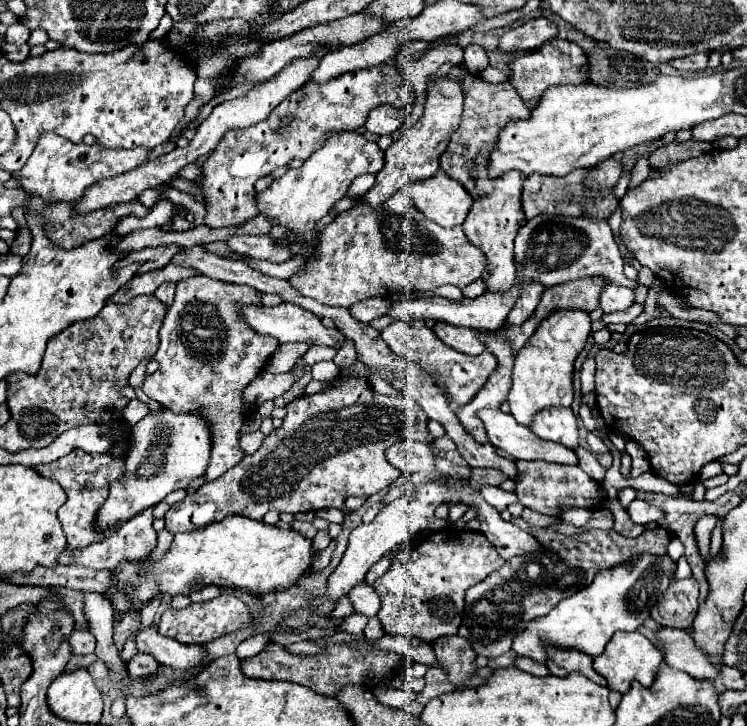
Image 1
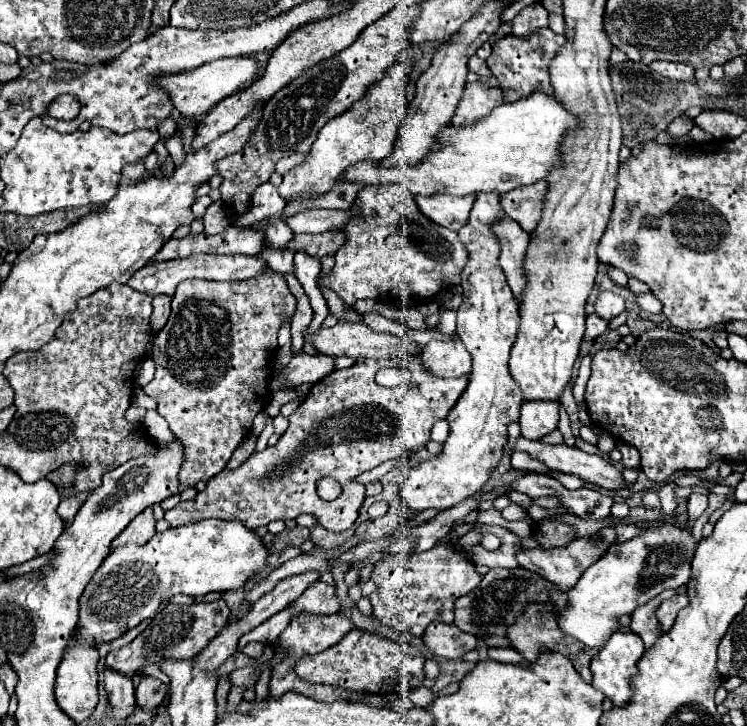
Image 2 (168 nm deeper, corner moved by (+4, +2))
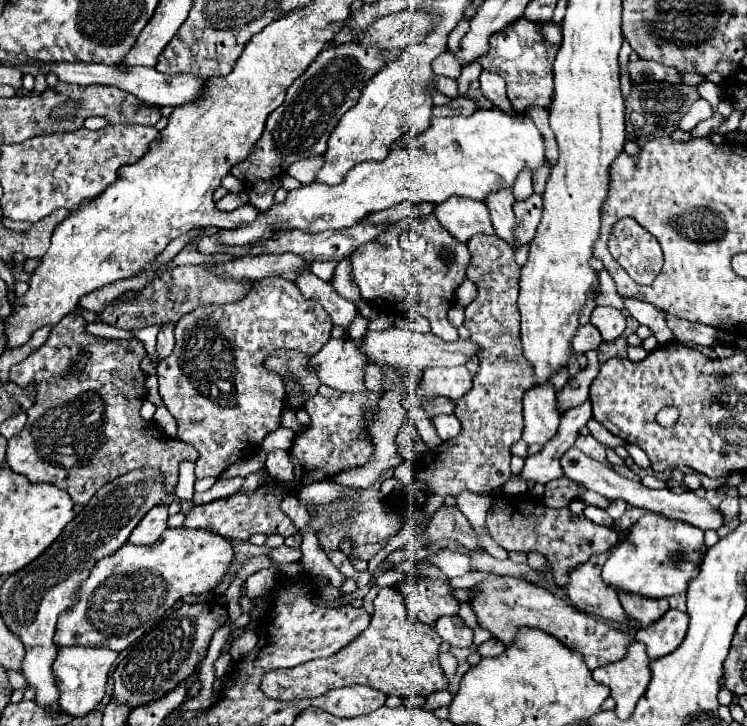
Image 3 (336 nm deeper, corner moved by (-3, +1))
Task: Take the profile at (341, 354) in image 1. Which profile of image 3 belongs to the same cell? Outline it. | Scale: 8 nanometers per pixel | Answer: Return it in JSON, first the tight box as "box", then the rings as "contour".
{"box":[364,363,385,394],"contour":[[[369,363],[365,368],[364,385],[369,390],[377,394],[382,393],[382,385],[385,377],[382,373],[381,367],[374,363]]]}

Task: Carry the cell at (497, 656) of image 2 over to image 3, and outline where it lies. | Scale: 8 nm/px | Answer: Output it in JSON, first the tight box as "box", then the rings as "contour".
{"box":[478,638,504,656],"contour":[[[490,638],[488,642],[484,642],[482,646],[478,646],[478,654],[480,656],[500,656],[502,652],[504,652],[504,644],[500,642],[500,640],[496,640],[496,638]]]}

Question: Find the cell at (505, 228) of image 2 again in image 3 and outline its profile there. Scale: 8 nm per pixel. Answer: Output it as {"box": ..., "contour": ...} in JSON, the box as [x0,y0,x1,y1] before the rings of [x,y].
{"box":[484,190,516,244],"contour":[[[498,190],[496,194],[490,194],[488,200],[484,200],[484,204],[490,210],[496,234],[508,244],[512,244],[514,242],[512,234],[514,234],[514,224],[516,224],[516,218],[512,212],[512,204],[514,204],[512,190]]]}

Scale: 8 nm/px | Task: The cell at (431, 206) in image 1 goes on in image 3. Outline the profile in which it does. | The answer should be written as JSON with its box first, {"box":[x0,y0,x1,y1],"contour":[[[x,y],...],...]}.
{"box":[434,198,494,242],"contour":[[[450,198],[434,210],[440,224],[460,242],[468,242],[476,234],[494,234],[488,208],[484,202],[470,198]]]}

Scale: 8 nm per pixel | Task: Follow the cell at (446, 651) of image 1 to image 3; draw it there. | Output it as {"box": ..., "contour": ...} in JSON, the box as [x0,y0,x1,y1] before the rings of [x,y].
{"box":[434,616,472,648],"contour":[[[442,616],[442,618],[438,618],[434,628],[440,634],[440,638],[454,648],[472,646],[472,630],[462,622],[460,616]]]}

